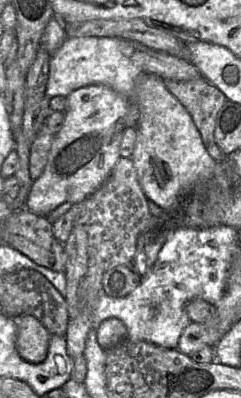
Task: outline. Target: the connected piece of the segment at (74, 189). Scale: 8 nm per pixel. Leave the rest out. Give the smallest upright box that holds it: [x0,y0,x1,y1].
[25,85,127,216]

